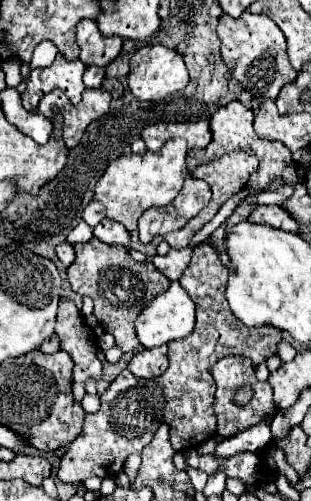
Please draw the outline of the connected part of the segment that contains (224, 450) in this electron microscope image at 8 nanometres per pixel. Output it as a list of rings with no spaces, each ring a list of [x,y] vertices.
[[[263,415],[263,419],[245,429],[243,433],[237,433],[233,435],[231,439],[223,439],[219,445],[217,445],[217,451],[215,455],[217,457],[229,457],[233,455],[233,451],[253,451],[253,453],[261,453],[261,447],[267,447],[267,443],[273,439],[271,437],[271,421],[273,421],[273,415]]]

